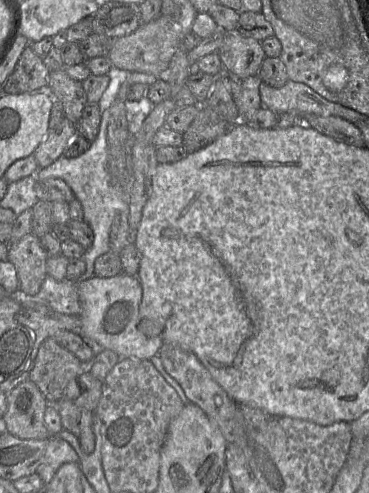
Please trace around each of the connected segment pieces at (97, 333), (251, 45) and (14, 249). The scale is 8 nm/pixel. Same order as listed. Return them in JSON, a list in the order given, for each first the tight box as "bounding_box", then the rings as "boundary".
[{"bounding_box":[76,273,163,360],"boundary":[[[120,273],[114,277],[92,276],[76,284],[80,299],[80,336],[93,349],[110,349],[121,358],[150,360],[157,355],[163,344],[163,337],[149,337],[138,329],[139,307],[142,300],[142,286],[137,276]]]},{"bounding_box":[218,31,266,80],"boundary":[[[236,31],[224,33],[218,54],[223,67],[242,80],[257,75],[266,58],[260,41],[245,37]]]},{"bounding_box":[7,233,48,295],"boundary":[[[29,233],[16,242],[10,242],[7,259],[16,269],[21,294],[36,295],[48,276],[46,271],[48,255],[40,239]]]}]

